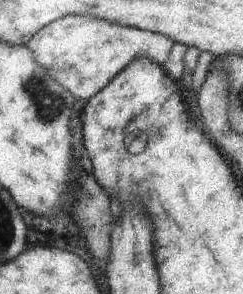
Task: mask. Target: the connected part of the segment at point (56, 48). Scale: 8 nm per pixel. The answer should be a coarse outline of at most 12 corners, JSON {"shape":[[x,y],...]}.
{"shape":[[66,16],[26,48],[74,100],[132,60],[164,64],[174,42]]}

